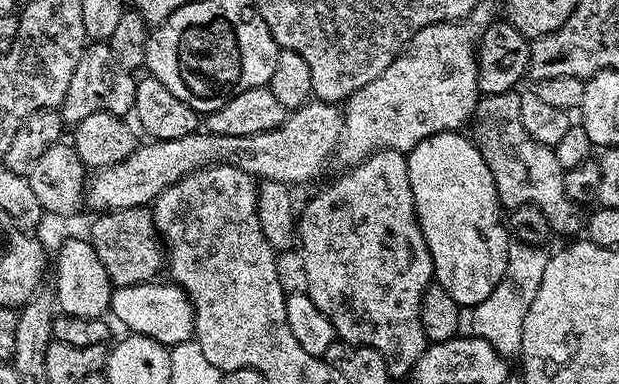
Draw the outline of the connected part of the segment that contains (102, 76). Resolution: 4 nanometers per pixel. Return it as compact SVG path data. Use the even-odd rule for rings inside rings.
M87 44L86 50L80 55L80 63L76 63L72 83L68 83L68 95L64 95L60 106L62 120L67 126L73 127L80 123L80 119L88 119L88 115L93 113L111 113L125 118L133 110L137 86L135 74L120 67L109 44Z

